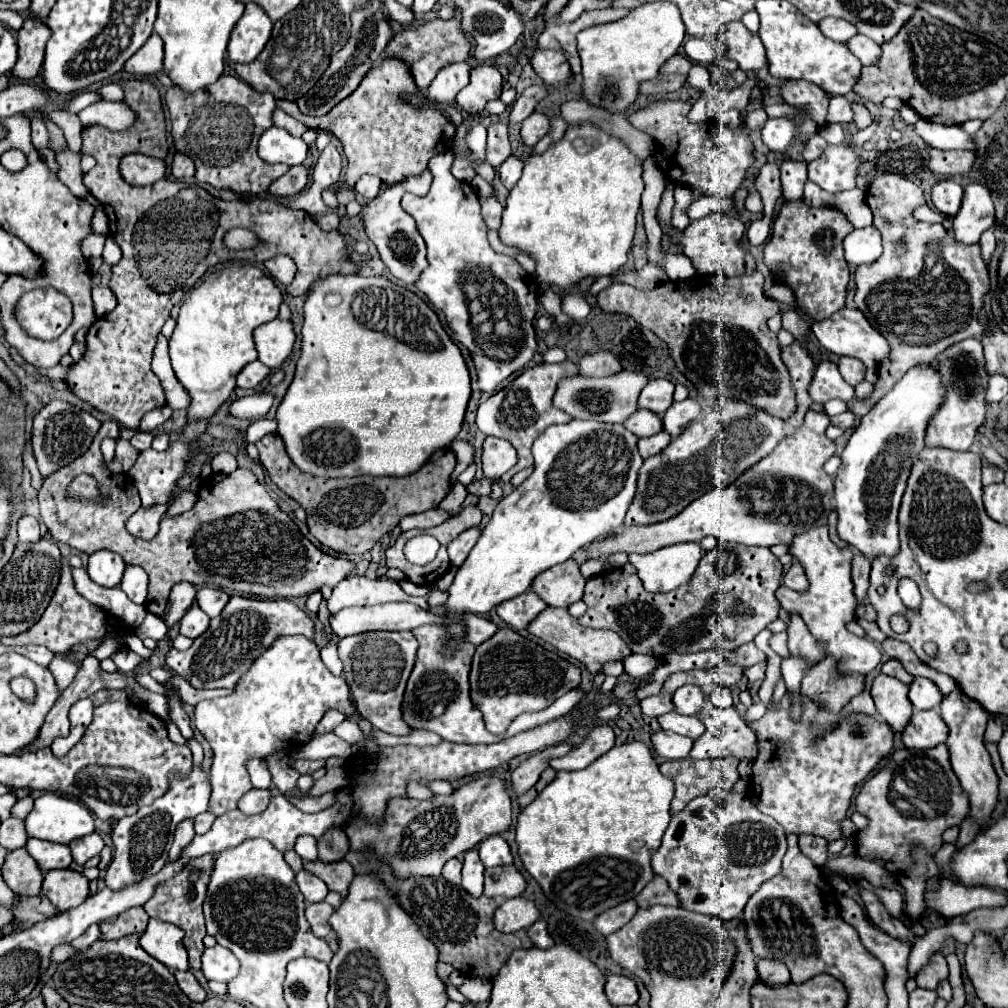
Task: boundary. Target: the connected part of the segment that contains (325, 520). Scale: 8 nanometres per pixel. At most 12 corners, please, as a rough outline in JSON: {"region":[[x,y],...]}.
{"region":[[263,436],[259,462],[325,546],[363,554],[437,508],[455,454],[403,478],[315,478]]}

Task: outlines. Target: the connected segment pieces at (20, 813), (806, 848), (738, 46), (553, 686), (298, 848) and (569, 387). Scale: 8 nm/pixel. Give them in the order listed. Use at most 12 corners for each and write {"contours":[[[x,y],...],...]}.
{"contours":[[[21,798],[11,814],[15,818],[25,818],[31,812],[33,798]],[[809,834],[799,836],[801,852],[817,866],[829,858],[827,840]],[[735,20],[723,30],[729,58],[745,72],[767,66],[757,34]],[[519,632],[477,646],[471,700],[487,730],[545,710],[581,670]],[[303,836],[295,844],[295,852],[305,862],[317,860],[317,840]],[[645,372],[563,378],[555,408],[577,420],[625,422]]]}

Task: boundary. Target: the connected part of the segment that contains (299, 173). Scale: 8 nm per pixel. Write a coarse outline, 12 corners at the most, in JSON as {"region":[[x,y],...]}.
{"region":[[295,166],[269,186],[277,198],[299,194],[309,182],[309,168]]}

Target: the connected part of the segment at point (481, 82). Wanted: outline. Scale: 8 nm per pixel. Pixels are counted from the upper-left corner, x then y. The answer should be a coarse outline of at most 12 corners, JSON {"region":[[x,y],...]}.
{"region":[[493,64],[471,70],[455,100],[465,112],[483,112],[501,96],[501,72]]}

